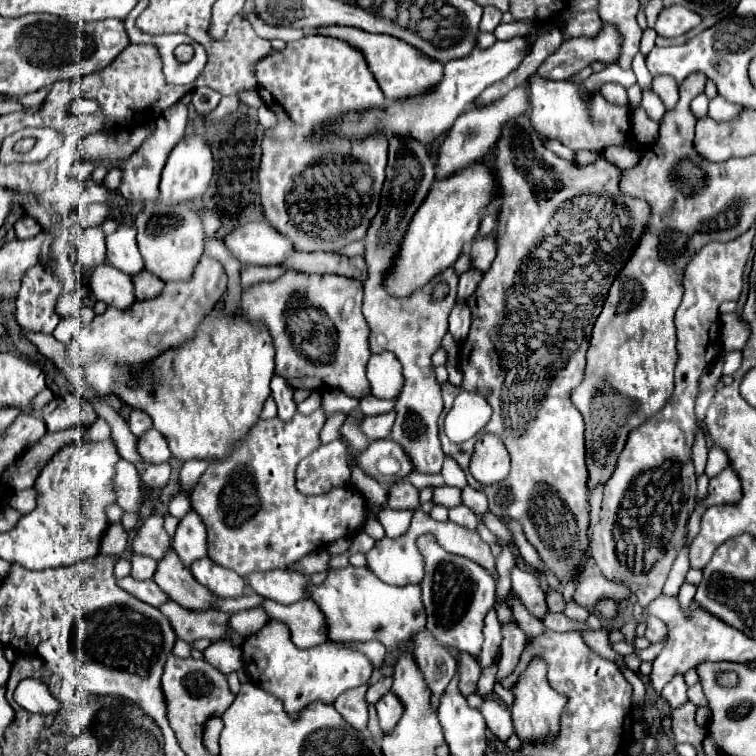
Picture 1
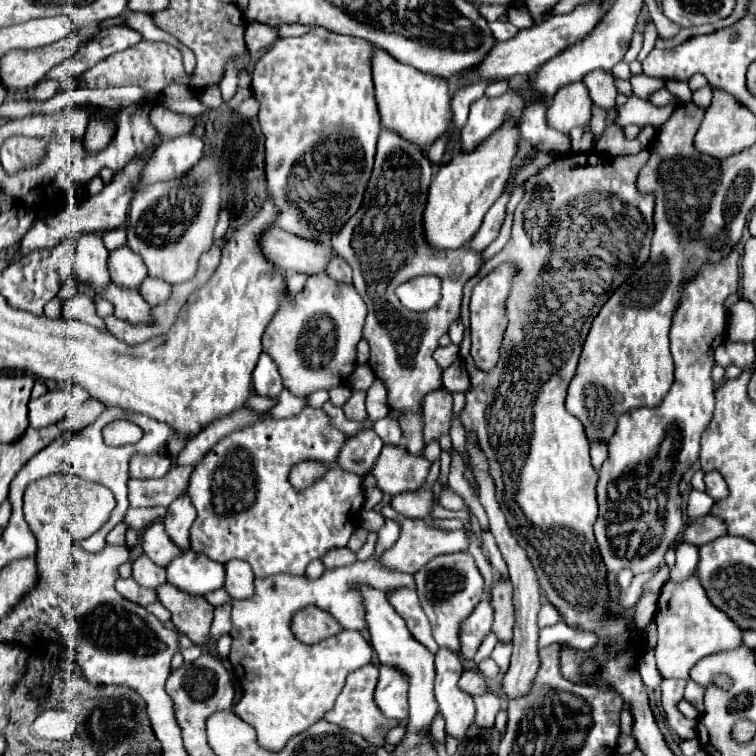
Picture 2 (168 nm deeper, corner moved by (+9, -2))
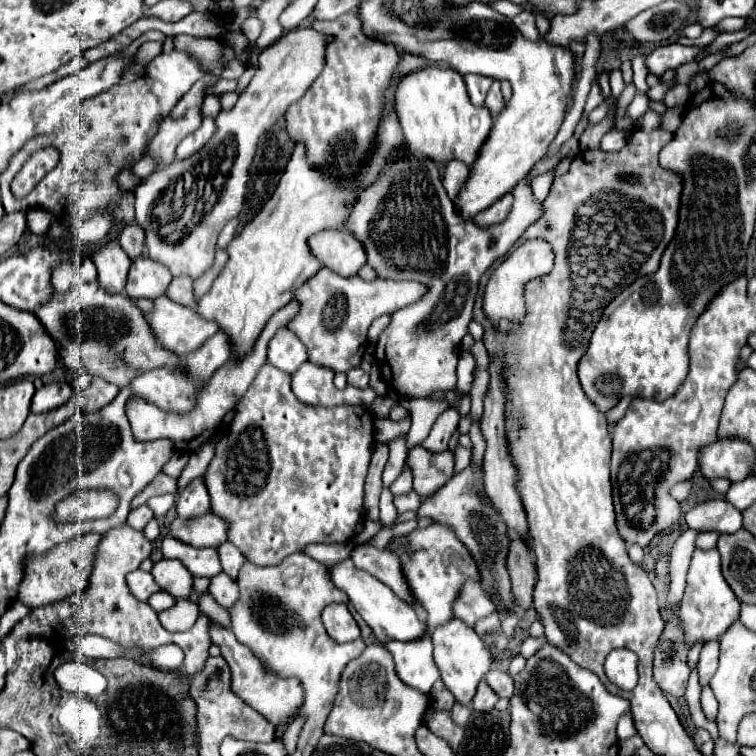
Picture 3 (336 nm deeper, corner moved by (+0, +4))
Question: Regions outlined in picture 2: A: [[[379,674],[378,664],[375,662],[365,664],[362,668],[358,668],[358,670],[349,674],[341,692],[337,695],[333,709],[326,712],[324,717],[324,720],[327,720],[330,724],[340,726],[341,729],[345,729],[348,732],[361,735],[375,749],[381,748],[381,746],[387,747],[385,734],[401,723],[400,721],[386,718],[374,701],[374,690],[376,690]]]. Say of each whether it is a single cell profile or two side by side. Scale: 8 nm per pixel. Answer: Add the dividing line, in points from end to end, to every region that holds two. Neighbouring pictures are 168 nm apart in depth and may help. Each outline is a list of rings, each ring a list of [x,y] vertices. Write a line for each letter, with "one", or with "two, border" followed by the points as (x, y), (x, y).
A: one

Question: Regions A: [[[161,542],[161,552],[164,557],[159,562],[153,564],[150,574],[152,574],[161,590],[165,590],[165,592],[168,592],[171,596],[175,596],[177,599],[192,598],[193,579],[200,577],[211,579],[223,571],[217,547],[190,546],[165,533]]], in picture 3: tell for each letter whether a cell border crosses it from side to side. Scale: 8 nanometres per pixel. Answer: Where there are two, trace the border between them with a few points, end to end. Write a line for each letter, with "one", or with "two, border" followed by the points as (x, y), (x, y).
A: two, border (162, 557), (177, 559), (193, 578)

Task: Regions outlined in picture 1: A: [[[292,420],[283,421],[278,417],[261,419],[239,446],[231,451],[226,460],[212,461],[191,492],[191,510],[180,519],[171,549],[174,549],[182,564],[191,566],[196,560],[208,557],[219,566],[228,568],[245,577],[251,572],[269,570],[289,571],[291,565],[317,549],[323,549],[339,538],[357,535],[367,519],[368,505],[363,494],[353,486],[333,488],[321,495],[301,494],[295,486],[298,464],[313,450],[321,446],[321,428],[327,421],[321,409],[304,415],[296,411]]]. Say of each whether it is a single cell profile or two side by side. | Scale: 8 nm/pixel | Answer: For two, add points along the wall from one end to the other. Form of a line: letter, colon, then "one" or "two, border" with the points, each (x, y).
A: two, border (192, 511), (199, 517), (206, 530), (207, 556)

